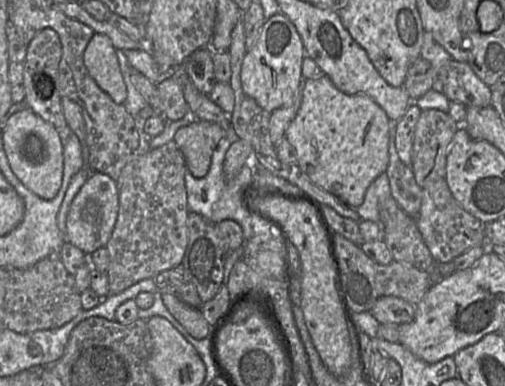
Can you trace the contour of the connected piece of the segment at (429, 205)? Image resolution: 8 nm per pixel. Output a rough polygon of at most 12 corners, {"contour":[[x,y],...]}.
{"contour":[[445,178],[422,189],[416,225],[436,263],[486,243]]}

